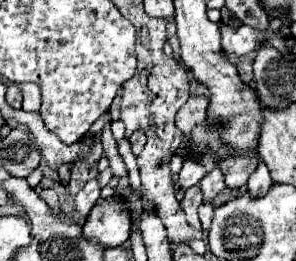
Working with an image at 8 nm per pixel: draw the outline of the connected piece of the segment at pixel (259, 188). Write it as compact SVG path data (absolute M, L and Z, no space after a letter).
M264 162L258 164L258 168L252 172L252 176L248 178L248 184L246 184L246 192L254 198L258 196L264 196L272 186L272 180L270 180L270 172L266 168Z

